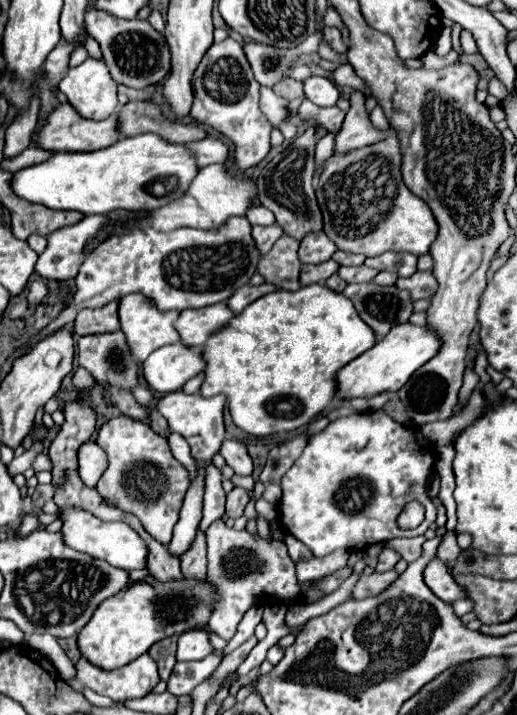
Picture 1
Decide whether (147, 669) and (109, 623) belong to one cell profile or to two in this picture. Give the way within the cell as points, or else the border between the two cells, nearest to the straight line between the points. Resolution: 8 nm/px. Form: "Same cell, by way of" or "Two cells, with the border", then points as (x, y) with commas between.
Two cells, with the border (82, 657), (87, 658), (96, 667), (111, 671), (122, 668), (139, 658), (139, 656), (148, 653)

